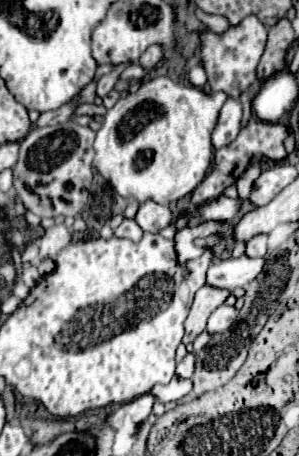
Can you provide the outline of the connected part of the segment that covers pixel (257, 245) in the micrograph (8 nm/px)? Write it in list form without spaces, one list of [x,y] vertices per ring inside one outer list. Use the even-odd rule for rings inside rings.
[[[266,235],[252,237],[252,239],[246,243],[246,255],[248,255],[248,257],[264,257],[264,255],[266,255],[266,241],[268,241]]]

